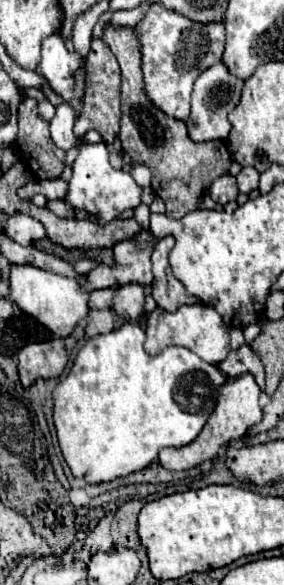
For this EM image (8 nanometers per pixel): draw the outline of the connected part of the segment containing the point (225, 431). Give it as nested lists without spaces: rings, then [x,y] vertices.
[[[244,374],[240,378],[228,378],[226,384],[218,390],[216,410],[210,414],[210,418],[208,418],[206,426],[202,428],[200,436],[188,446],[160,450],[160,458],[158,458],[160,466],[170,470],[170,472],[180,472],[180,470],[196,468],[202,462],[214,460],[222,446],[228,446],[234,440],[242,440],[246,430],[262,420],[262,410],[258,406],[258,396],[260,396],[260,388],[258,388],[258,384],[254,382],[254,378],[250,374]]]

